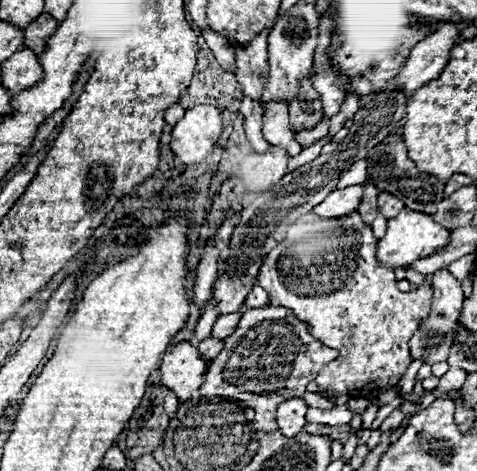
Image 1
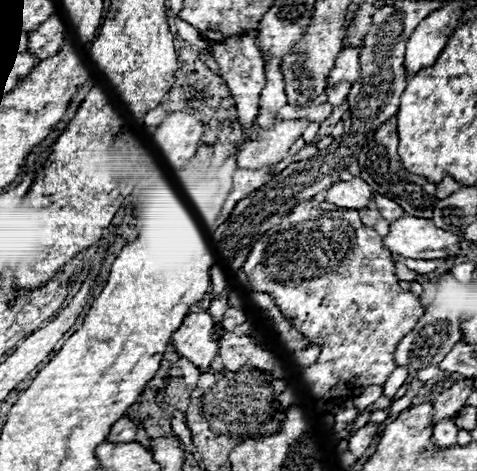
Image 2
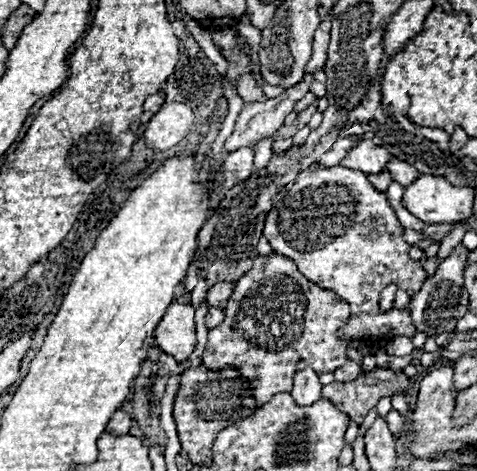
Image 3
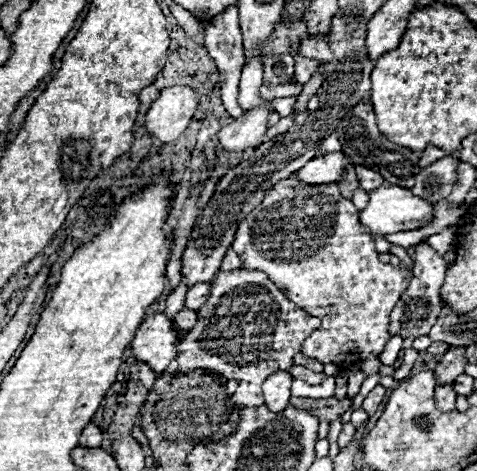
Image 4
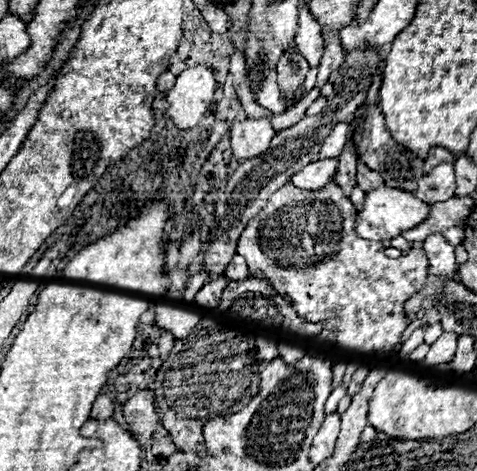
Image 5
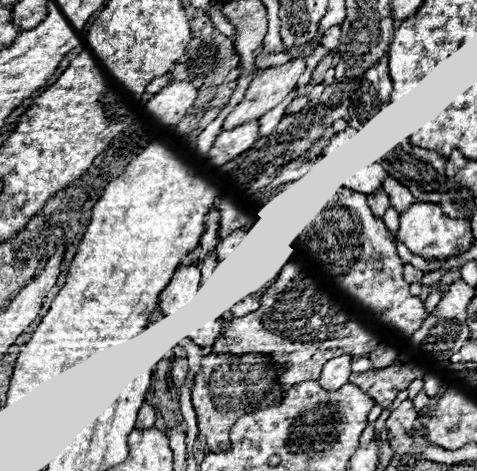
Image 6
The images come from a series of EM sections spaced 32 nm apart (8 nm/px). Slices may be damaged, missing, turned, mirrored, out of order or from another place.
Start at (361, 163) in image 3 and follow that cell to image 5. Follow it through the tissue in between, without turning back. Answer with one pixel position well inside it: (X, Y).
(315, 176)

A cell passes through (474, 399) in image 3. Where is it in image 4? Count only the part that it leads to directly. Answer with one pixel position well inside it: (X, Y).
(446, 394)

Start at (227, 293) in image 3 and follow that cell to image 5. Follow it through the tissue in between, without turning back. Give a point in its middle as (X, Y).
(210, 297)

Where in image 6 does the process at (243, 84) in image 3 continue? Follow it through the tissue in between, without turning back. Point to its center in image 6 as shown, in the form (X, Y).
(277, 60)

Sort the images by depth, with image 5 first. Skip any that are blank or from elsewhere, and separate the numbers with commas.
5, 1, 4, 2, 6, 3

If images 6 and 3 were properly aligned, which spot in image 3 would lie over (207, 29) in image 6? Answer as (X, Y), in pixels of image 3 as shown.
(194, 50)

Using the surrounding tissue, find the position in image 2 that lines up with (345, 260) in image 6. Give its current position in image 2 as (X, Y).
(332, 257)

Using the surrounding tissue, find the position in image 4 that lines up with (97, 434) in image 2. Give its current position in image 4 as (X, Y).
(70, 438)

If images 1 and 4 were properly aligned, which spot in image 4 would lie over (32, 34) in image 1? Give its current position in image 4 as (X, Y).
(7, 12)

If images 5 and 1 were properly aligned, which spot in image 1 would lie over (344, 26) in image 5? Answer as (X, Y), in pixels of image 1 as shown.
(366, 77)

